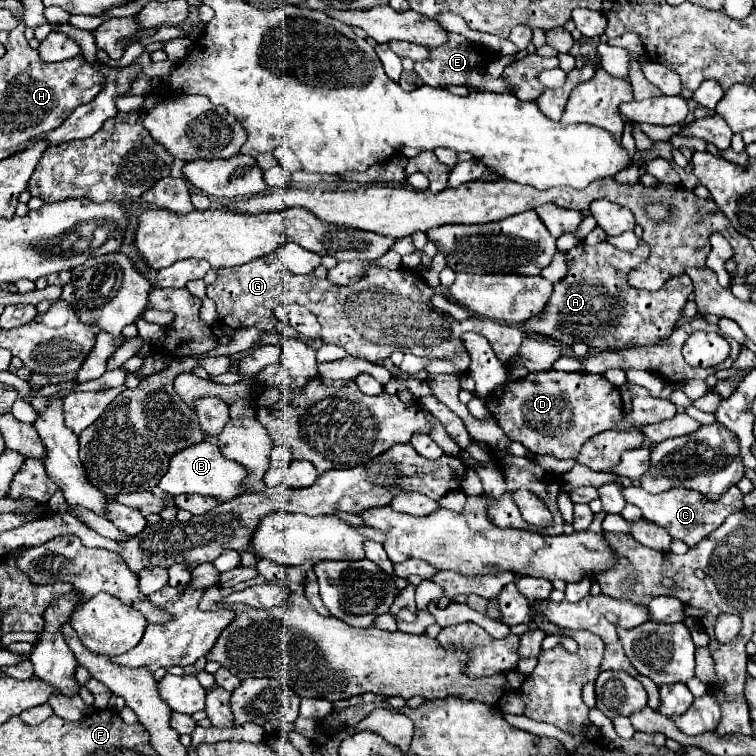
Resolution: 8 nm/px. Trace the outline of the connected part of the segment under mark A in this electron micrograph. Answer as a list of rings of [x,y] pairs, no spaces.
[[[640,240],[640,246],[632,252],[618,250],[616,246],[602,242],[590,248],[588,244],[578,244],[572,250],[568,250],[568,276],[554,286],[554,292],[550,296],[550,302],[542,310],[540,316],[528,320],[522,324],[522,328],[530,334],[540,334],[546,338],[554,338],[558,344],[572,346],[576,342],[584,342],[592,348],[602,348],[602,350],[618,350],[618,348],[634,348],[634,346],[652,346],[660,344],[670,336],[670,332],[676,328],[676,322],[680,320],[680,312],[684,304],[688,302],[688,294],[692,292],[692,280],[688,274],[680,274],[670,278],[660,290],[656,292],[646,292],[646,290],[636,290],[628,284],[628,272],[636,268],[640,262],[648,260],[650,246]]]

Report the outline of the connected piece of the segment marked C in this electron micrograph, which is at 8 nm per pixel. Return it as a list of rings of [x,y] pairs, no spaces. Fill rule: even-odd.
[[[628,486],[628,488],[624,488],[622,494],[624,494],[626,502],[630,502],[642,510],[642,516],[646,520],[668,528],[672,538],[684,540],[688,546],[696,546],[702,538],[706,538],[712,530],[716,530],[726,520],[726,516],[744,508],[744,502],[742,502],[744,494],[738,490],[738,486],[732,486],[718,502],[710,502],[704,496],[700,496],[698,492],[686,490],[686,488],[672,488],[668,492],[654,496],[654,494],[648,494],[642,486]]]

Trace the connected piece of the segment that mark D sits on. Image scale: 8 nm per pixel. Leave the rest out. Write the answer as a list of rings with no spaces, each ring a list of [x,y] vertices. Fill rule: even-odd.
[[[532,372],[526,378],[510,380],[488,396],[486,408],[512,442],[524,444],[532,454],[570,458],[580,452],[582,440],[614,428],[622,418],[620,390],[604,376],[588,372]],[[544,428],[566,428],[558,436],[546,436]]]

